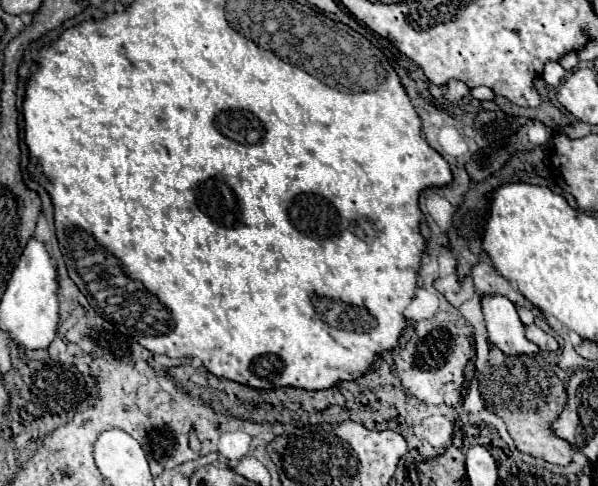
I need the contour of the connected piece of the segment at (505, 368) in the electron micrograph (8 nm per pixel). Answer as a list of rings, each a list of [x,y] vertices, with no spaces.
[[[490,344],[488,362],[482,370],[476,372],[476,378],[486,408],[504,420],[514,446],[522,454],[530,454],[534,458],[542,458],[546,462],[562,466],[570,462],[574,448],[568,442],[554,438],[554,434],[550,434],[548,430],[550,422],[562,412],[562,406],[566,404],[564,384],[554,374],[552,364],[544,364],[544,358],[540,354],[508,356],[500,348]]]

